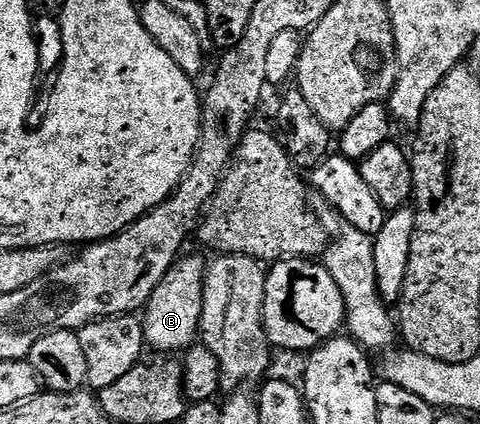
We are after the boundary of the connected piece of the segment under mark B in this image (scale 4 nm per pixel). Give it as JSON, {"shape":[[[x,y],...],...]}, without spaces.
{"shape":[[[192,254],[181,256],[173,262],[172,267],[162,276],[158,288],[150,296],[148,305],[142,311],[144,341],[156,350],[177,350],[183,352],[197,341],[200,333],[200,316],[204,298],[205,259]]]}

